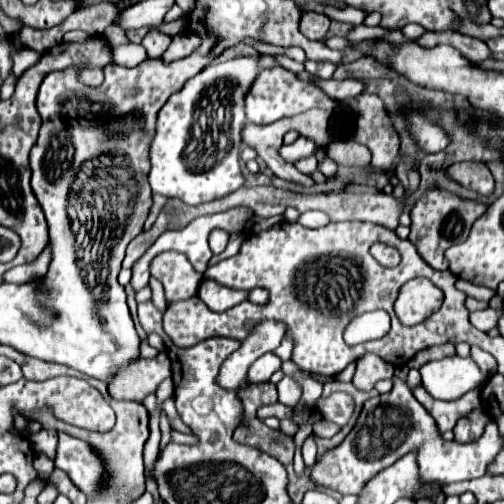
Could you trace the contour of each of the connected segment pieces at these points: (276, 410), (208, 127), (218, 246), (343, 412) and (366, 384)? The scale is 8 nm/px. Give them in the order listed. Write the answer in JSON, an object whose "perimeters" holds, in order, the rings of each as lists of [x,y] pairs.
{"perimeters":[[[[272,404],[272,406],[262,406],[256,414],[258,418],[268,418],[268,416],[276,416],[278,420],[284,418],[292,418],[292,408],[284,406],[284,404]]],[[[242,56],[238,60],[228,60],[204,68],[198,76],[192,76],[182,90],[172,94],[168,102],[158,112],[156,134],[150,142],[150,174],[148,182],[154,194],[176,196],[186,204],[202,204],[224,198],[244,186],[244,174],[240,170],[240,150],[242,150],[242,130],[248,124],[244,116],[244,98],[258,78],[262,66],[252,56]]],[[[214,230],[214,232],[210,234],[210,248],[212,248],[212,254],[224,252],[226,244],[228,244],[228,232],[224,232],[224,230]]],[[[332,392],[330,396],[322,396],[316,402],[316,410],[328,422],[336,422],[338,426],[346,426],[346,422],[354,414],[354,398],[346,392]]],[[[362,358],[362,362],[358,362],[356,366],[352,384],[362,392],[370,392],[374,390],[374,384],[378,380],[392,376],[394,376],[394,366],[390,362],[384,362],[382,358]]]]}

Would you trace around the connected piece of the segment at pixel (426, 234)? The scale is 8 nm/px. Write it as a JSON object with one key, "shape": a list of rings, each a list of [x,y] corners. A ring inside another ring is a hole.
{"shape":[[[430,190],[426,192],[412,208],[412,226],[408,240],[414,242],[418,252],[424,256],[426,262],[430,262],[436,270],[448,270],[448,260],[444,252],[458,242],[466,240],[466,234],[470,232],[470,226],[486,212],[486,204],[472,202],[472,200],[460,200],[452,192],[440,192]]]}

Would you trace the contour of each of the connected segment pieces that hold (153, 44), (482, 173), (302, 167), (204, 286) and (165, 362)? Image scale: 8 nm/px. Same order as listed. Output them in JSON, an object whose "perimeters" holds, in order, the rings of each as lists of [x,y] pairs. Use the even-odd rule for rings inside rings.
{"perimeters":[[[[152,28],[152,30],[144,36],[142,46],[146,48],[146,52],[148,52],[150,58],[156,58],[156,54],[164,54],[164,52],[166,52],[166,48],[170,46],[170,42],[172,42],[170,36],[166,36],[166,34],[162,34],[162,32],[158,32],[158,30]]],[[[456,162],[446,168],[446,176],[464,188],[490,196],[494,192],[494,178],[484,162]]],[[[312,154],[312,156],[306,156],[306,158],[302,158],[302,160],[298,160],[298,162],[296,162],[296,168],[298,168],[300,172],[304,172],[304,174],[310,174],[310,172],[314,172],[314,170],[316,170],[316,166],[318,166],[316,154]]],[[[202,280],[198,288],[198,298],[214,312],[224,312],[248,298],[248,290],[234,290],[218,284],[216,280]]],[[[160,352],[158,358],[146,360],[140,358],[128,368],[120,372],[120,376],[108,386],[110,396],[114,400],[132,400],[132,402],[144,402],[148,394],[154,394],[160,382],[172,376],[170,358],[166,352]]]]}

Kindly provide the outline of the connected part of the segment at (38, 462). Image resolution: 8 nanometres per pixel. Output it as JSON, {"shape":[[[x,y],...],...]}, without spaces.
{"shape":[[[36,452],[36,456],[34,456],[34,468],[38,470],[38,476],[42,480],[46,480],[52,474],[52,470],[54,470],[54,462],[50,458],[46,458],[46,454]]]}

